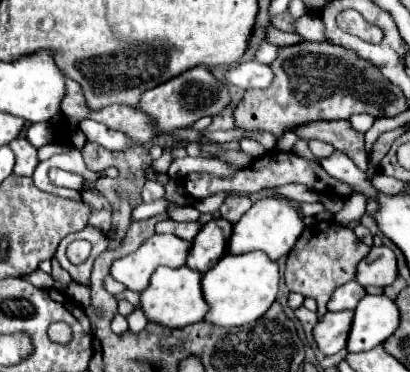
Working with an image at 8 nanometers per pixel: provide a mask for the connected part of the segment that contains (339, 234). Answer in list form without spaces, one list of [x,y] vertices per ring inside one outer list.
[[[318,222],[314,226],[308,226],[288,256],[286,286],[290,288],[290,292],[314,298],[318,302],[318,316],[324,316],[328,312],[326,304],[332,292],[338,286],[354,280],[356,266],[368,252],[370,246],[366,246],[348,226],[340,226],[334,222]]]

